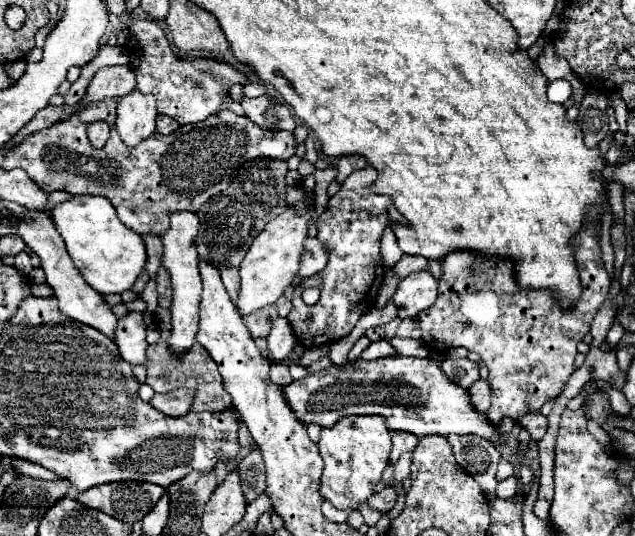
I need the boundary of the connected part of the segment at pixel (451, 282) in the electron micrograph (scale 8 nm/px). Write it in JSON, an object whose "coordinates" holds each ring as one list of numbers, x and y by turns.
{"coordinates":[[584,229,582,235,574,237,574,249,576,249,576,265,580,271,580,281,584,287,584,293,574,309,568,313,562,313,562,309,556,305,550,291,536,291,536,289,520,289,514,279,514,265,508,259,498,257,482,257,472,251,454,251,448,253,440,265,442,265,442,279,438,287,438,299,436,303,422,311,418,315,418,323,422,329,422,341,438,353,444,353,454,347,466,347,468,351,474,351,482,357,482,361,488,365,488,383,492,391,492,403,486,411,486,419,492,425,500,425,502,417,518,419,528,409,536,411,546,401,556,399,568,377,574,373,574,357,576,357,576,345,584,339,584,335,590,331,592,319,604,299,608,297,610,289,610,277,602,263,600,253,600,233,598,229]]}

